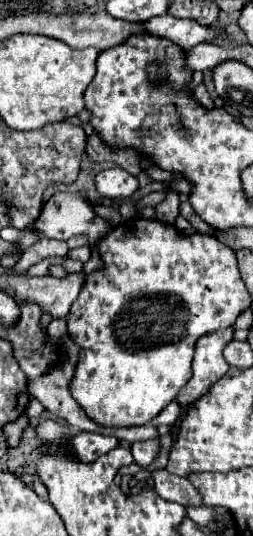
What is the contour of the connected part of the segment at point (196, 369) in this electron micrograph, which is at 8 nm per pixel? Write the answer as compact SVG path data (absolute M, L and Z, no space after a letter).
M234 328L218 330L202 336L196 342L196 354L192 362L194 376L178 394L178 402L182 404L182 408L188 408L190 404L194 404L194 400L204 396L208 388L212 388L212 384L216 384L216 380L220 380L228 372L230 366L226 364L222 350L232 340L232 332Z

